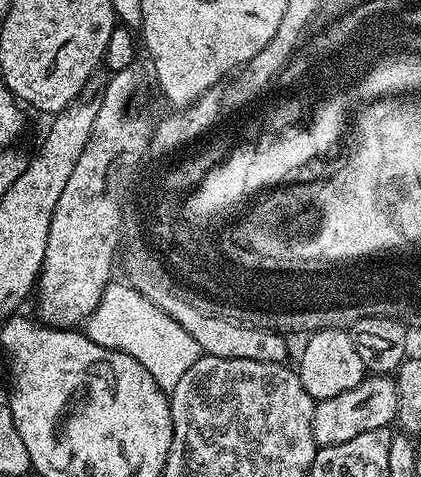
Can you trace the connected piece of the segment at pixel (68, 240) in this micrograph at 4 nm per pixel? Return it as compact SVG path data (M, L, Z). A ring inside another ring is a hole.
M139 64L125 67L105 80L100 93L98 119L94 119L94 131L86 143L86 151L82 151L74 172L70 174L70 180L58 199L58 207L54 207L54 215L50 219L50 235L46 235L44 266L40 268L40 279L34 293L36 309L44 313L43 324L58 329L79 326L94 311L105 287L113 280L114 265L108 262L108 257L117 258L117 254L112 252L112 245L116 245L116 213L120 213L121 194L129 188L131 177L137 176L136 168L148 153L154 128L151 120L148 122L146 118L128 110L144 85L144 73L140 68Z

